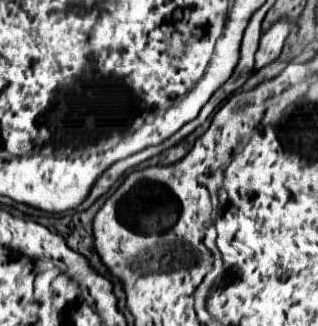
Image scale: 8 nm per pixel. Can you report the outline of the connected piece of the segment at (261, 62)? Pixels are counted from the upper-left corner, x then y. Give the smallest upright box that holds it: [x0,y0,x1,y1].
[255,21,291,71]

